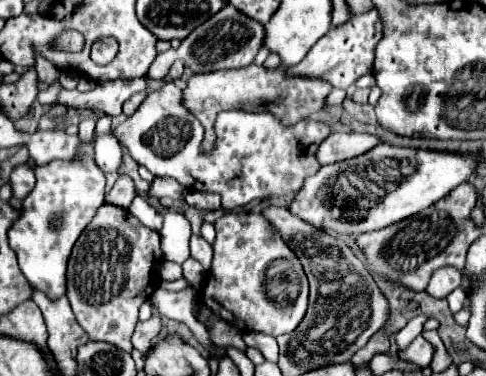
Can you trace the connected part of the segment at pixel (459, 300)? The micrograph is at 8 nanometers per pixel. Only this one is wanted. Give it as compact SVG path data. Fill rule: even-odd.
M457 287L453 293L449 293L447 296L449 309L451 309L453 313L457 313L457 311L465 305L465 299L467 299L467 297L465 297L465 291L463 291L461 287Z

